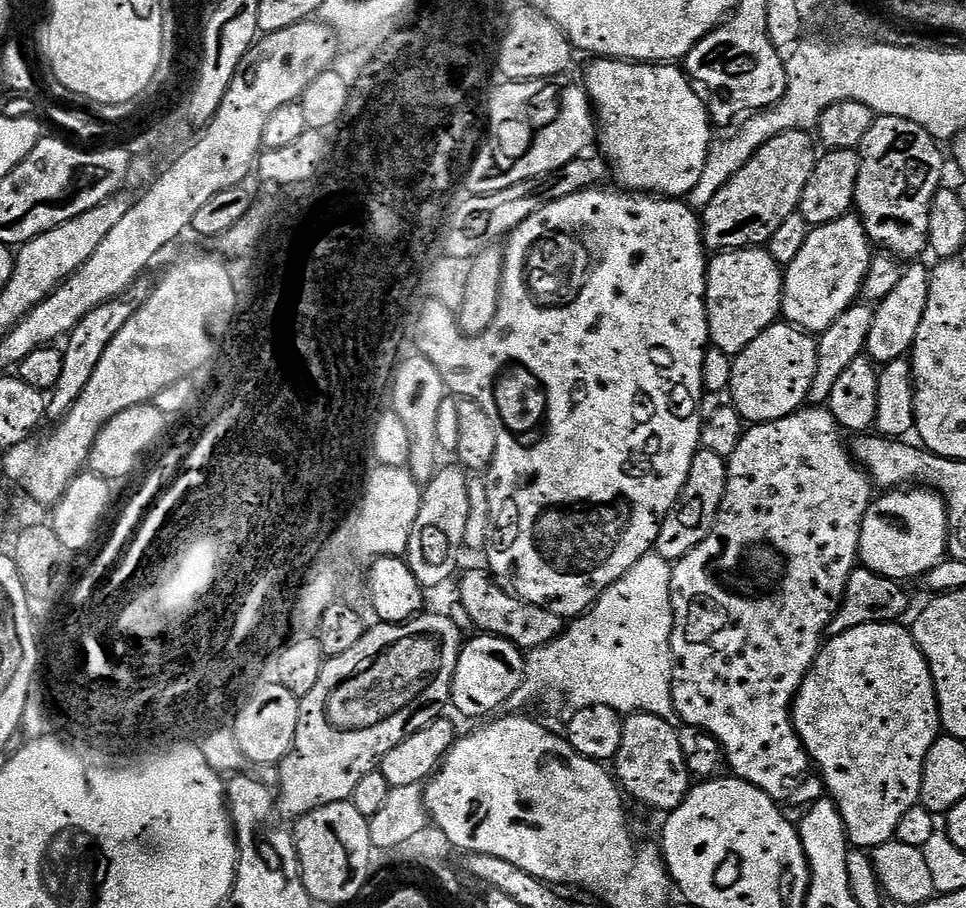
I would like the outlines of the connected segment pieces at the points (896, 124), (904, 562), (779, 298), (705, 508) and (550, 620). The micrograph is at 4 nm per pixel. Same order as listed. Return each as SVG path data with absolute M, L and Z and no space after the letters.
M877 115L874 126L870 126L870 134L858 149L860 169L854 208L877 249L897 258L920 258L926 252L932 204L944 176L940 148L938 141L913 120Z
M923 486L881 496L873 499L862 524L859 563L891 580L919 581L948 556L948 506Z
M763 247L720 250L708 261L708 289L704 299L708 307L708 339L711 347L735 357L762 330L777 323L784 302L782 266Z
M701 447L690 466L687 486L676 499L676 505L668 511L668 517L660 524L660 533L656 539L654 551L663 560L669 562L681 560L712 533L712 527L716 525L716 517L720 515L720 507L724 501L727 485L727 459L714 454L714 450L706 450Z
M483 567L472 568L460 580L460 604L472 624L481 633L501 636L508 639L521 650L545 648L564 633L565 617L554 614L542 606L527 604L525 600L513 594L503 583L497 582Z

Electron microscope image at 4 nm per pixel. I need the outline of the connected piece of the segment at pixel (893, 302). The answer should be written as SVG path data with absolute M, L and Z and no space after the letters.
M920 262L913 264L916 265L909 272L907 269L901 275L898 286L890 290L888 297L879 301L875 307L866 355L877 366L905 359L918 338L918 328L922 326L922 316L926 314L926 302L930 294L930 272L927 267L924 269Z

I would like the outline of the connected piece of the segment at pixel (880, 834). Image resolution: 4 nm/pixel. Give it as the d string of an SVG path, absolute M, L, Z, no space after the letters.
M893 622L891 624L867 624L858 626L854 630L846 630L841 636L831 637L821 647L816 662L808 672L808 677L802 682L800 691L796 693L796 699L792 701L792 725L800 736L804 748L808 752L811 763L820 767L824 775L824 784L828 787L827 795L836 804L841 818L848 831L848 839L857 849L873 850L891 841L895 837L898 826L906 814L906 810L917 807L920 799L920 787L922 786L922 774L926 754L930 746L934 746L937 736L941 735L940 707L936 697L936 687L930 666L918 646L918 642L903 623Z

